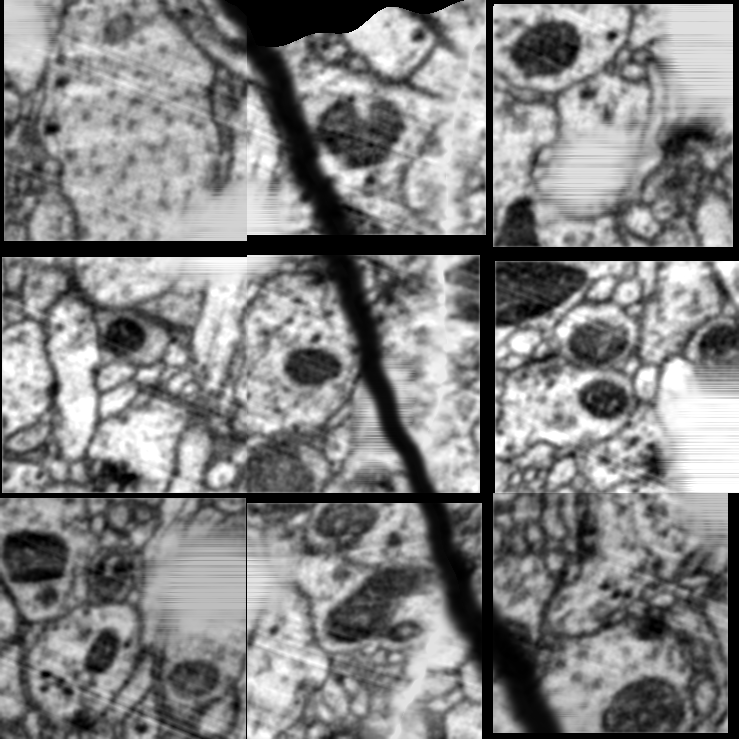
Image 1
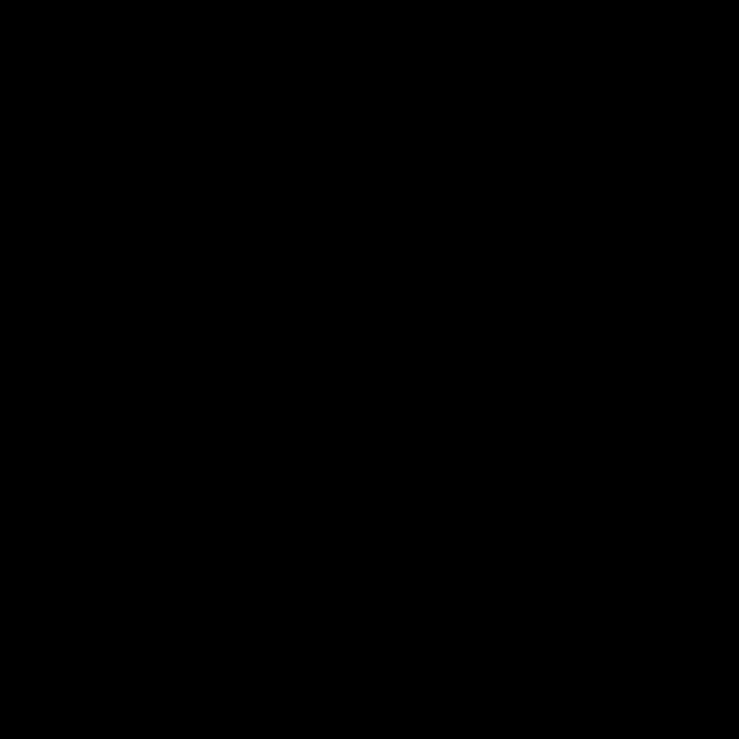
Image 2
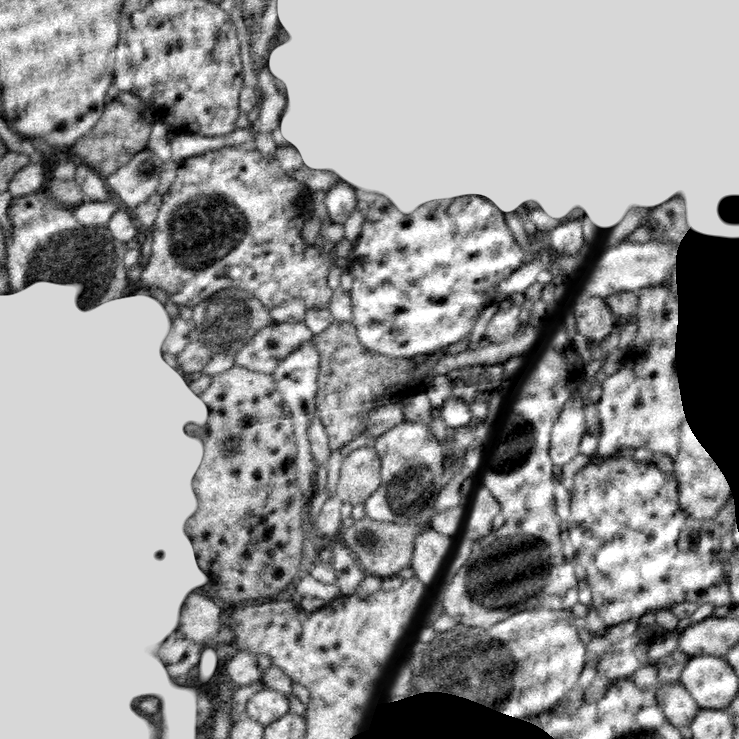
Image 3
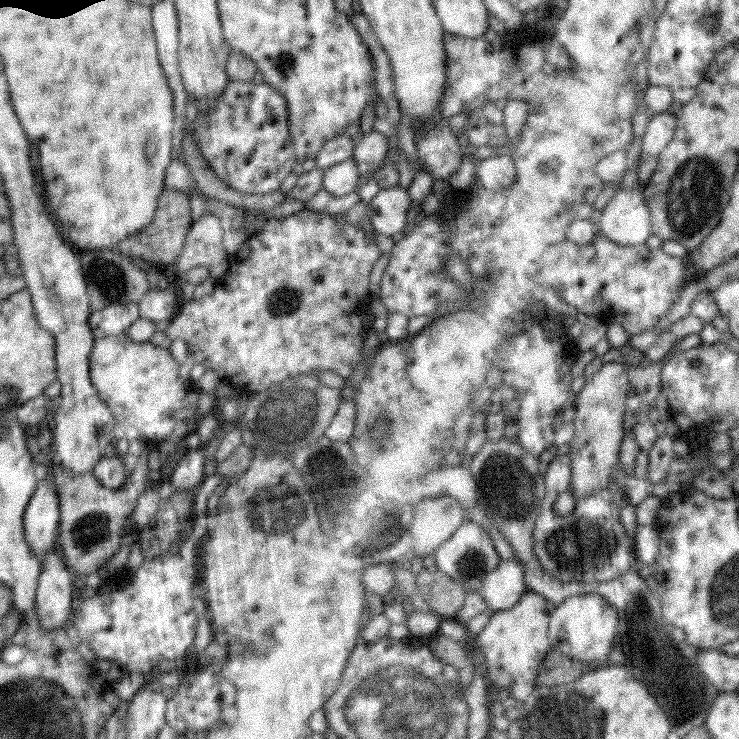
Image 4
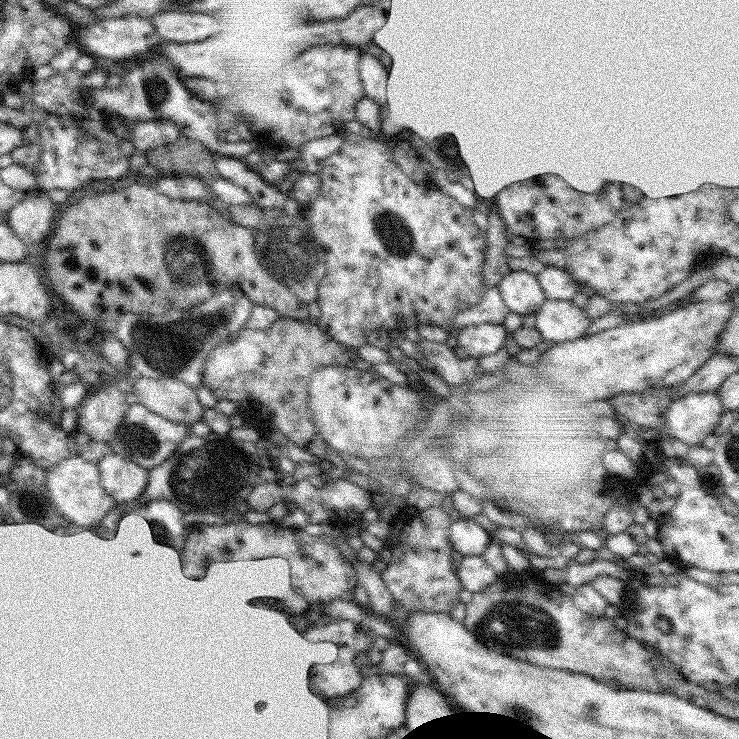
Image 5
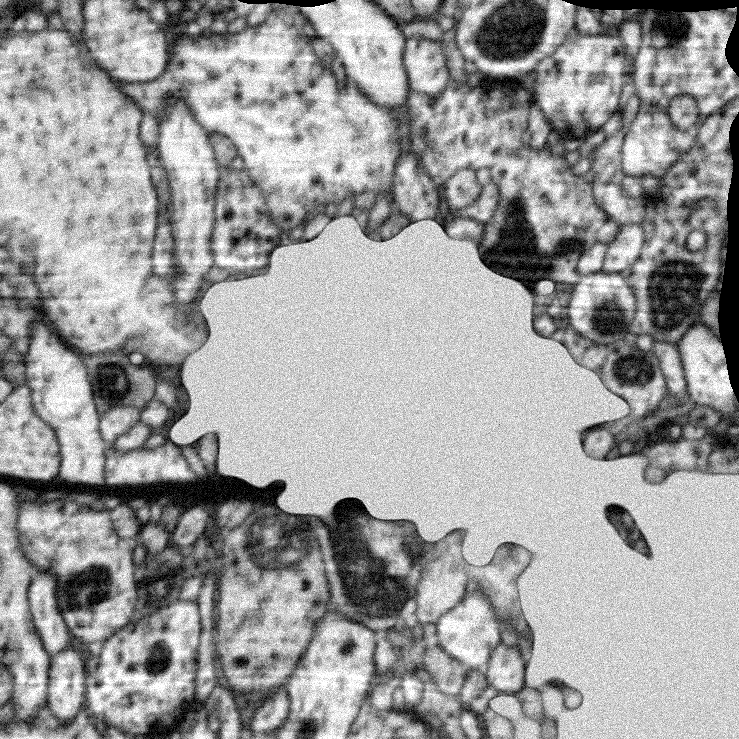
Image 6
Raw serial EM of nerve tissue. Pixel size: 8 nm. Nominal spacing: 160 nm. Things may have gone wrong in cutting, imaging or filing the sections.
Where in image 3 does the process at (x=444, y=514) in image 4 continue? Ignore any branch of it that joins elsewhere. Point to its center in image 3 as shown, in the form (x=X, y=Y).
(x=361, y=472)

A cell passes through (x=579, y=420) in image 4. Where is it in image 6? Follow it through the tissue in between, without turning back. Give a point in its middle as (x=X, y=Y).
(x=598, y=443)

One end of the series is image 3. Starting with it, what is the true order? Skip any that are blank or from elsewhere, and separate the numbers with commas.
3, 5, 4, 6, 1

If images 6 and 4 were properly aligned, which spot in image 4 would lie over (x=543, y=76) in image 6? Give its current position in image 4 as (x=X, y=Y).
(x=562, y=12)

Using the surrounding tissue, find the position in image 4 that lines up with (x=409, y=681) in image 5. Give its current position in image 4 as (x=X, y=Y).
(x=732, y=308)

